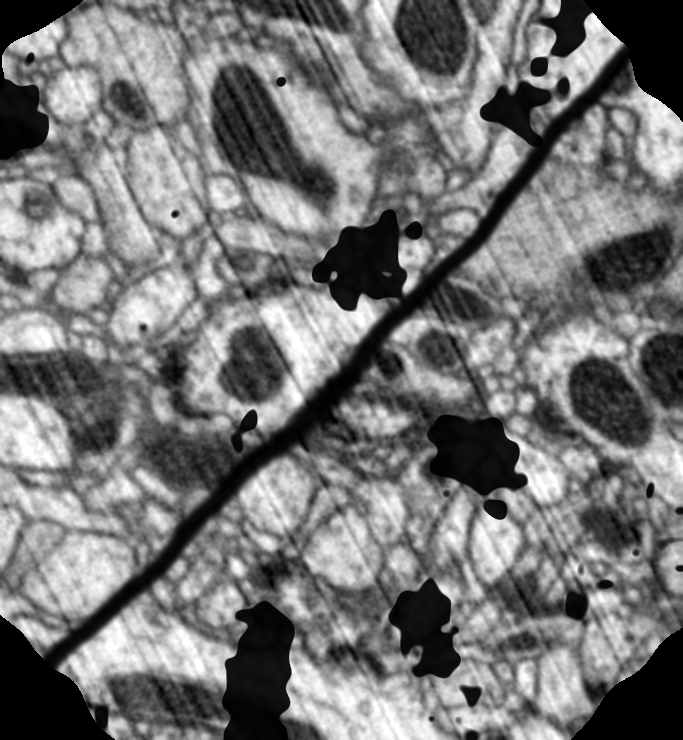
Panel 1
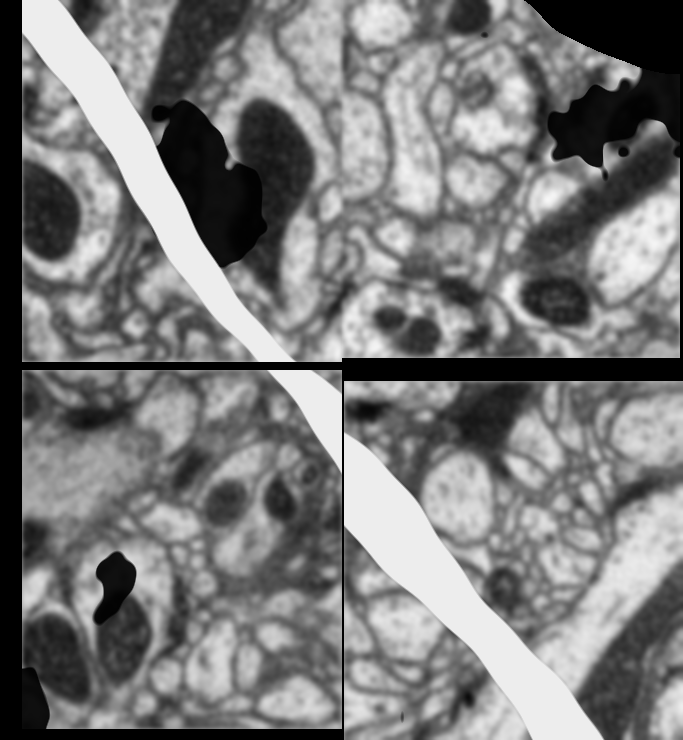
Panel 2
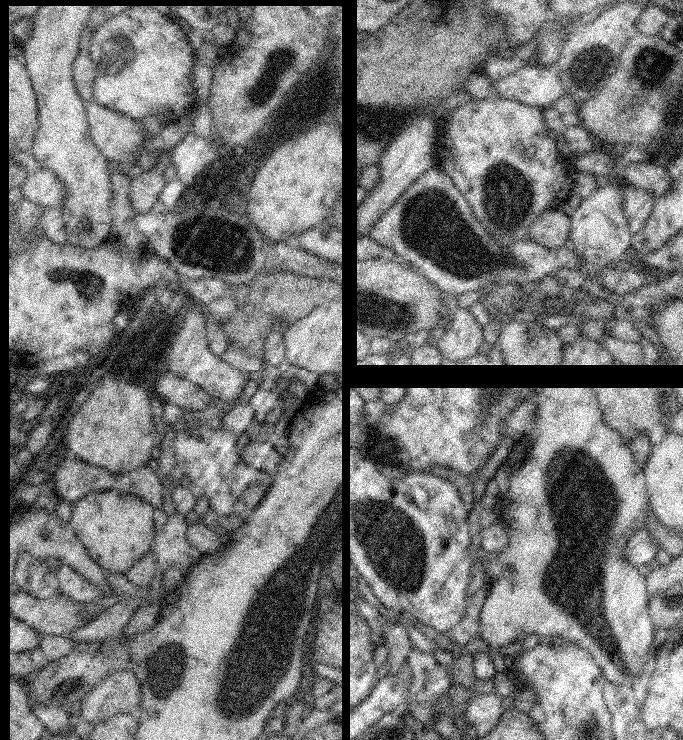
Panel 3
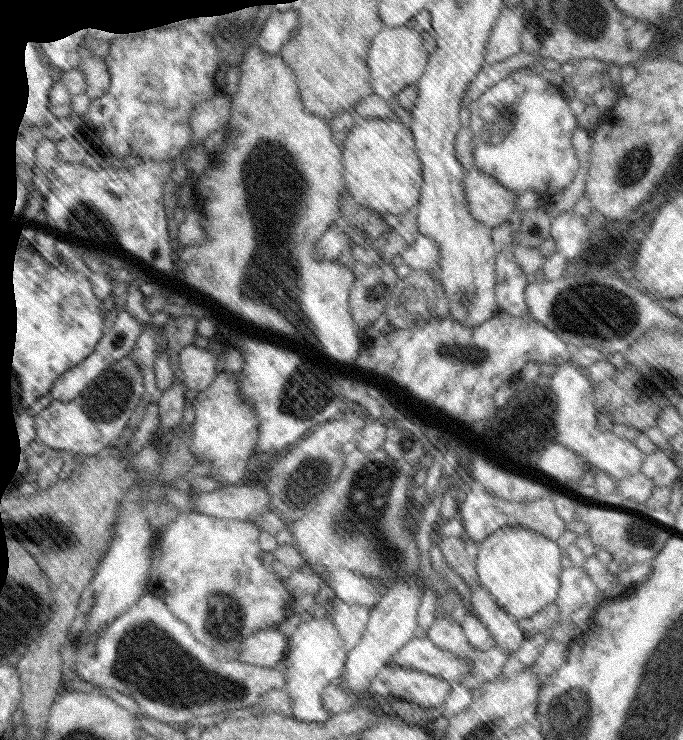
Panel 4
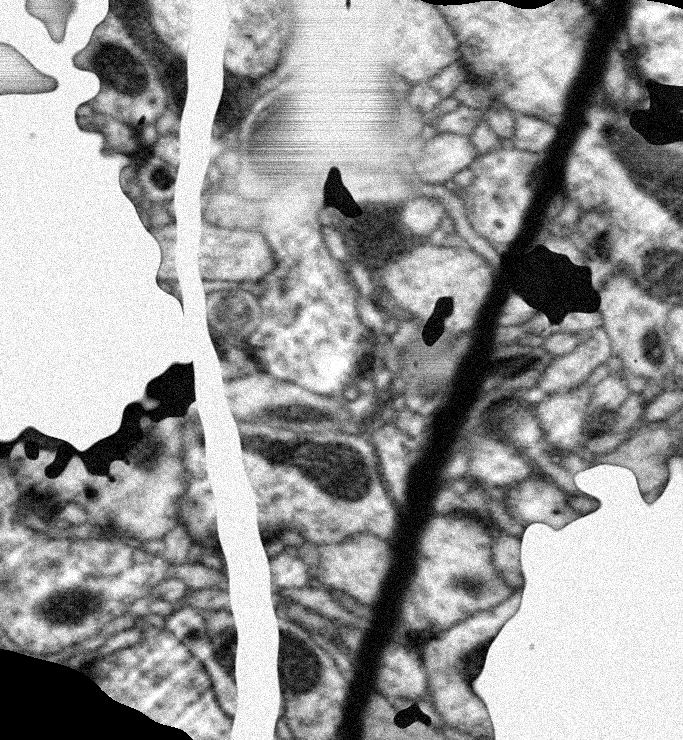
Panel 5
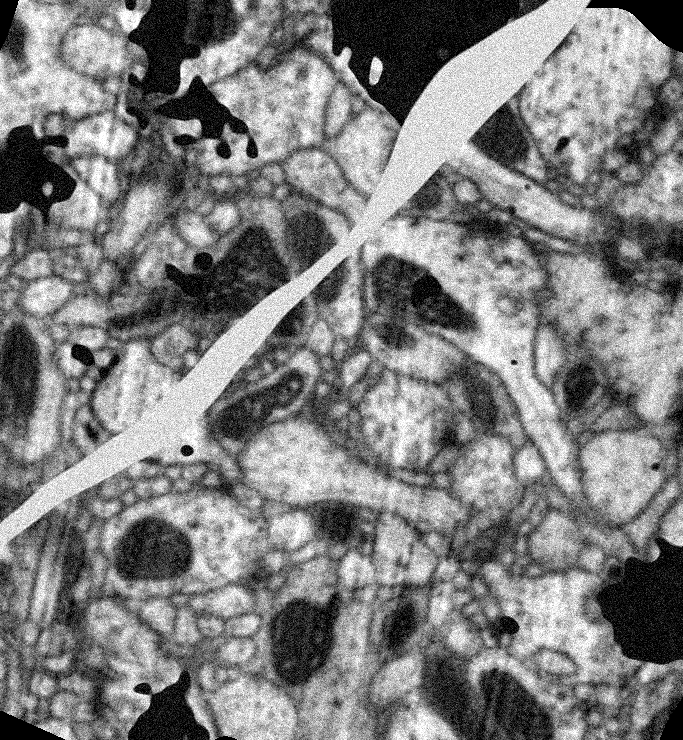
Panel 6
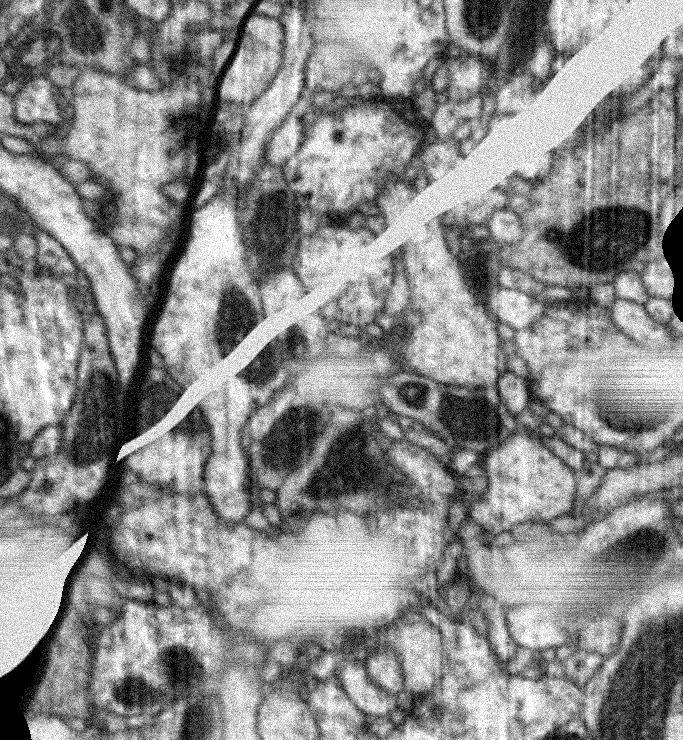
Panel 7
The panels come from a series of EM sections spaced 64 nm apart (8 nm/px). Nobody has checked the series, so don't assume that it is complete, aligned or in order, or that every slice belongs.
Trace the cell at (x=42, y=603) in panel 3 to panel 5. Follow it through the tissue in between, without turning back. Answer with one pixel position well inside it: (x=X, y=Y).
(x=562, y=414)

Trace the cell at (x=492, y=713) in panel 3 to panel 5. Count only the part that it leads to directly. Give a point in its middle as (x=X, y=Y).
(x=288, y=571)

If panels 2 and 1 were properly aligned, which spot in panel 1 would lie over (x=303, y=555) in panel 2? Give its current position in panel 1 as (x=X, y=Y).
(x=400, y=432)

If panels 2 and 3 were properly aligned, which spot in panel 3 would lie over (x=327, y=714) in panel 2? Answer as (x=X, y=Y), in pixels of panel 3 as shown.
(x=27, y=640)

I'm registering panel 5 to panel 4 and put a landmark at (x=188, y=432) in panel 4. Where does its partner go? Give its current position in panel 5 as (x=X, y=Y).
(x=351, y=595)

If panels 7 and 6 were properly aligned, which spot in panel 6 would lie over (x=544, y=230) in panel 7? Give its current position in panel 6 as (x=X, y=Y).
(x=339, y=595)

